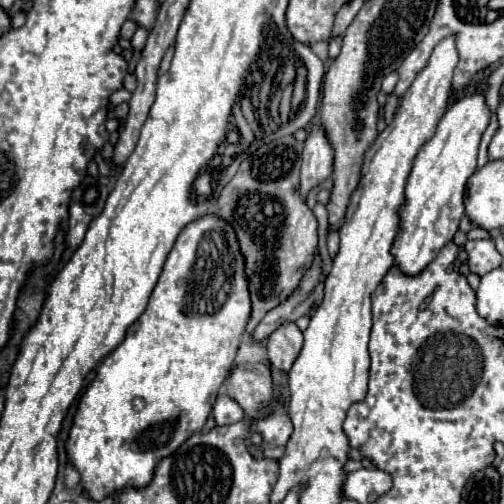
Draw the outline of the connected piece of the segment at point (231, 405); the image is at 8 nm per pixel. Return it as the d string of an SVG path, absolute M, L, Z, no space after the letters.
M218 395L216 403L212 407L212 415L218 425L232 425L232 423L244 419L242 407L234 399L230 399L228 395Z

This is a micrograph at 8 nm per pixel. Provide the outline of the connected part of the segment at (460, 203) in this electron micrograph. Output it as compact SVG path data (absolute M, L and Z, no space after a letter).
M482 83L476 89L456 95L438 121L434 137L420 147L414 159L406 185L406 203L400 211L400 233L392 247L394 263L406 275L418 275L458 231L464 215L466 183L476 171L478 145L492 115L484 97L486 89L488 83Z

